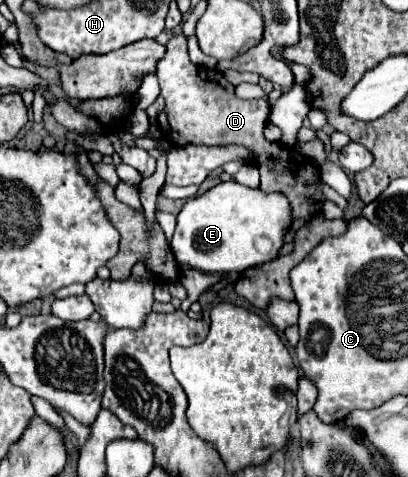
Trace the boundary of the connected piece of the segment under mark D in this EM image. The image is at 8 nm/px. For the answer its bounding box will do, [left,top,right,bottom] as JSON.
[157,34,327,222]

